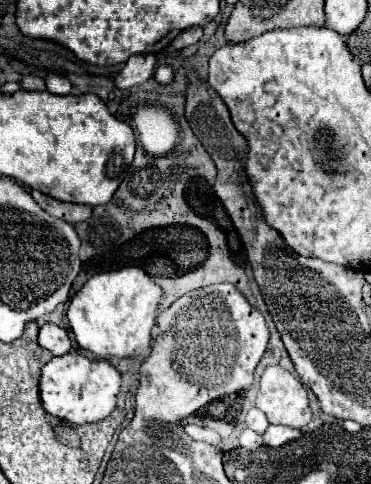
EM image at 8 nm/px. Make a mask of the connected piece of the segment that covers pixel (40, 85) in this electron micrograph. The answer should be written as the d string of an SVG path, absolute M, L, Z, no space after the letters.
M24 74L24 76L20 78L20 86L22 86L24 90L44 90L44 88L46 88L44 80L38 78L38 76L32 76L32 74Z

